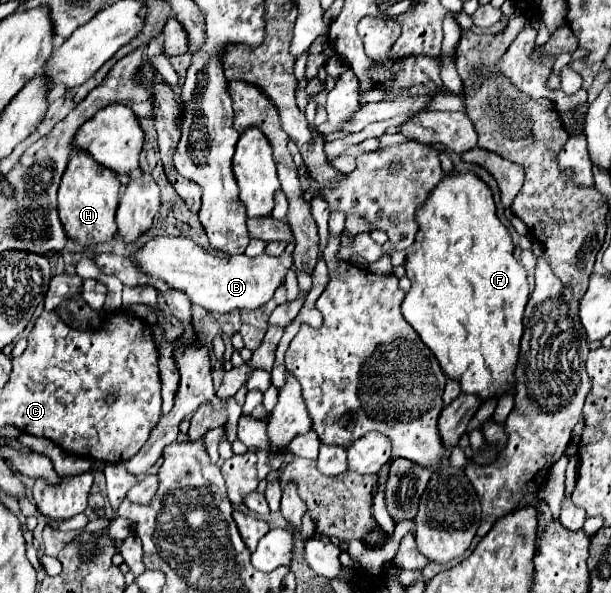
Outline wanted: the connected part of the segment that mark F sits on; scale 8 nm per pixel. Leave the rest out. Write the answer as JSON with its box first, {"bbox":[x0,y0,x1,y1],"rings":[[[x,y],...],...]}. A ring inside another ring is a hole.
{"bbox":[402,174,528,400],"rings":[[[448,174],[442,178],[442,182],[436,186],[436,190],[430,192],[426,204],[418,210],[416,214],[418,220],[418,234],[416,234],[416,242],[412,244],[412,252],[406,258],[406,276],[412,282],[410,292],[406,294],[404,302],[402,302],[402,314],[406,318],[406,322],[410,322],[410,326],[418,332],[418,336],[424,340],[424,344],[432,350],[432,354],[436,356],[440,368],[444,370],[446,378],[450,380],[458,380],[462,392],[466,394],[480,394],[480,400],[490,400],[490,398],[500,398],[506,392],[514,392],[514,368],[518,362],[518,352],[520,352],[520,338],[524,332],[522,326],[522,314],[524,314],[524,306],[528,302],[528,280],[526,280],[526,272],[522,268],[522,264],[512,256],[514,252],[514,244],[512,238],[508,234],[508,230],[504,228],[504,224],[498,220],[496,216],[496,206],[494,206],[494,198],[490,188],[474,174]]]}

